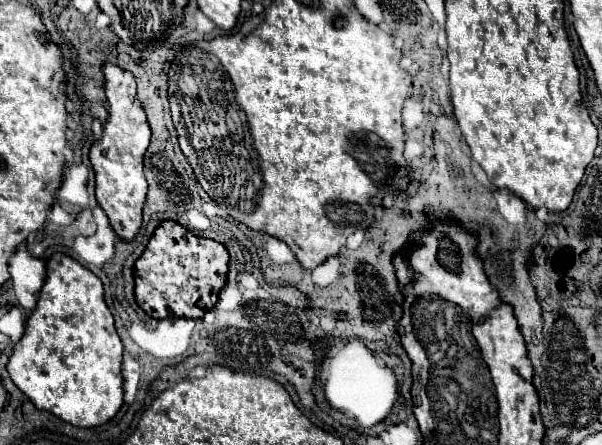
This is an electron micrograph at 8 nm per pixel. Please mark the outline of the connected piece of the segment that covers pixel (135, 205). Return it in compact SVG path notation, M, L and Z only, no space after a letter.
M105 64L105 94L109 102L109 120L103 128L101 142L91 148L91 164L95 170L97 202L105 210L111 228L123 242L131 242L143 222L143 204L147 196L147 182L143 176L143 154L149 148L151 130L145 112L135 96L135 80L131 72L121 70L115 64Z

